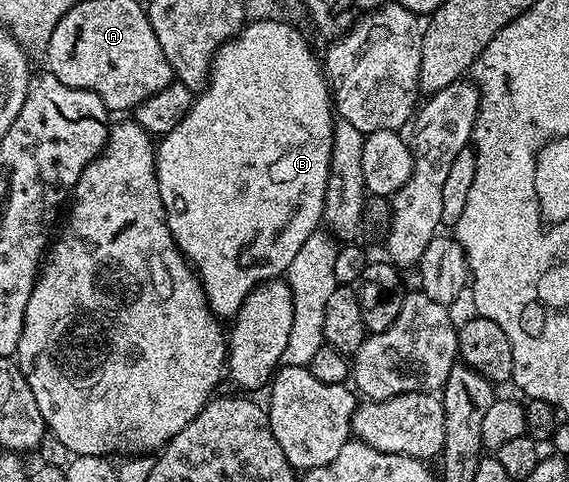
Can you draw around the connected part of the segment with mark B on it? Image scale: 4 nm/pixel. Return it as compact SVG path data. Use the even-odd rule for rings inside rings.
M282 18L266 19L266 20L250 20L243 27L242 31L234 37L233 40L227 40L222 45L222 49L214 56L214 65L210 67L210 78L206 82L206 87L201 89L194 97L194 103L190 105L188 114L172 129L167 136L161 137L156 144L156 155L154 165L156 166L156 178L158 179L158 193L162 199L162 209L166 211L166 225L172 234L172 238L176 242L176 246L181 250L183 257L198 273L198 279L202 282L202 289L206 291L206 301L210 303L210 309L213 310L215 316L219 318L233 318L238 315L242 304L246 300L247 294L254 288L259 288L265 280L279 279L287 270L288 266L292 266L292 258L296 258L300 246L304 246L304 242L308 242L308 234L319 231L322 224L322 211L324 210L324 198L326 197L326 187L328 186L328 178L330 177L330 163L332 162L332 150L334 149L334 121L336 119L336 109L332 103L332 89L327 81L323 65L314 57L314 52L310 49L310 44L293 28L290 24L285 24ZM302 200L302 229L300 232L282 232L290 224L290 219L294 216L294 207Z

